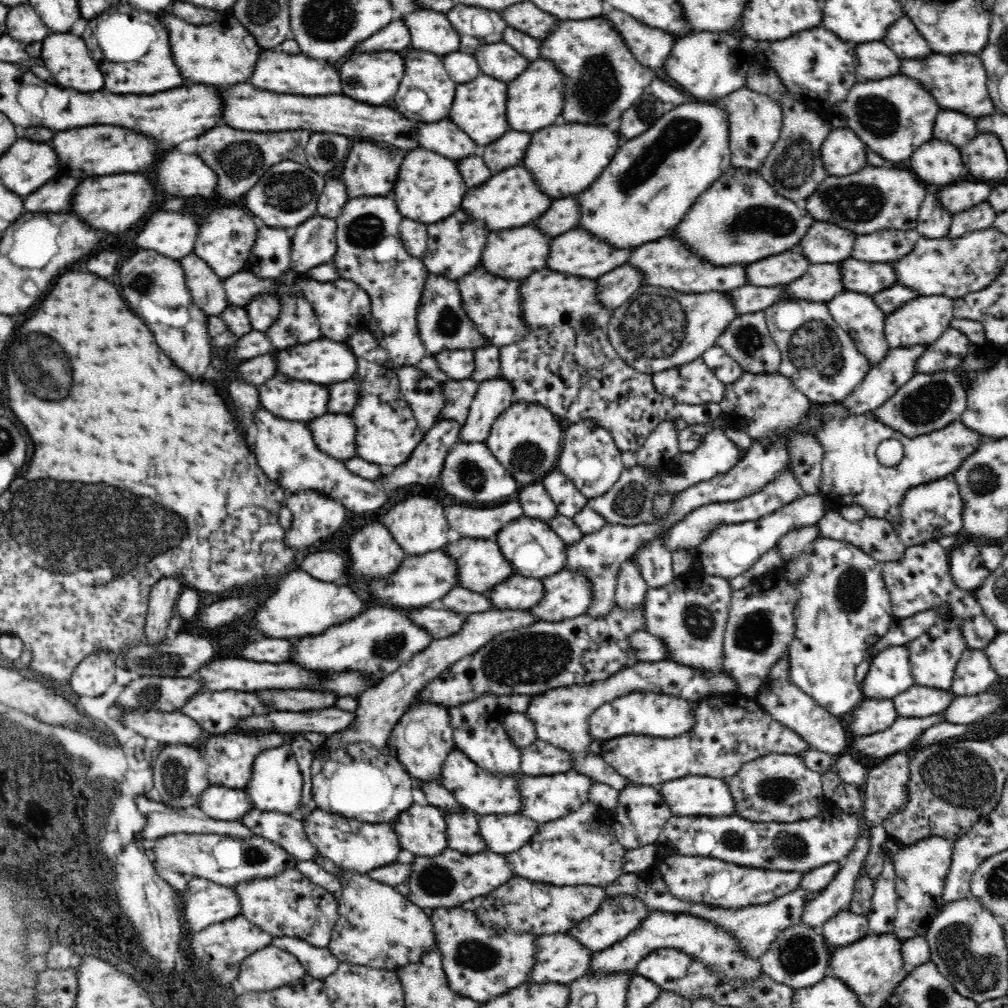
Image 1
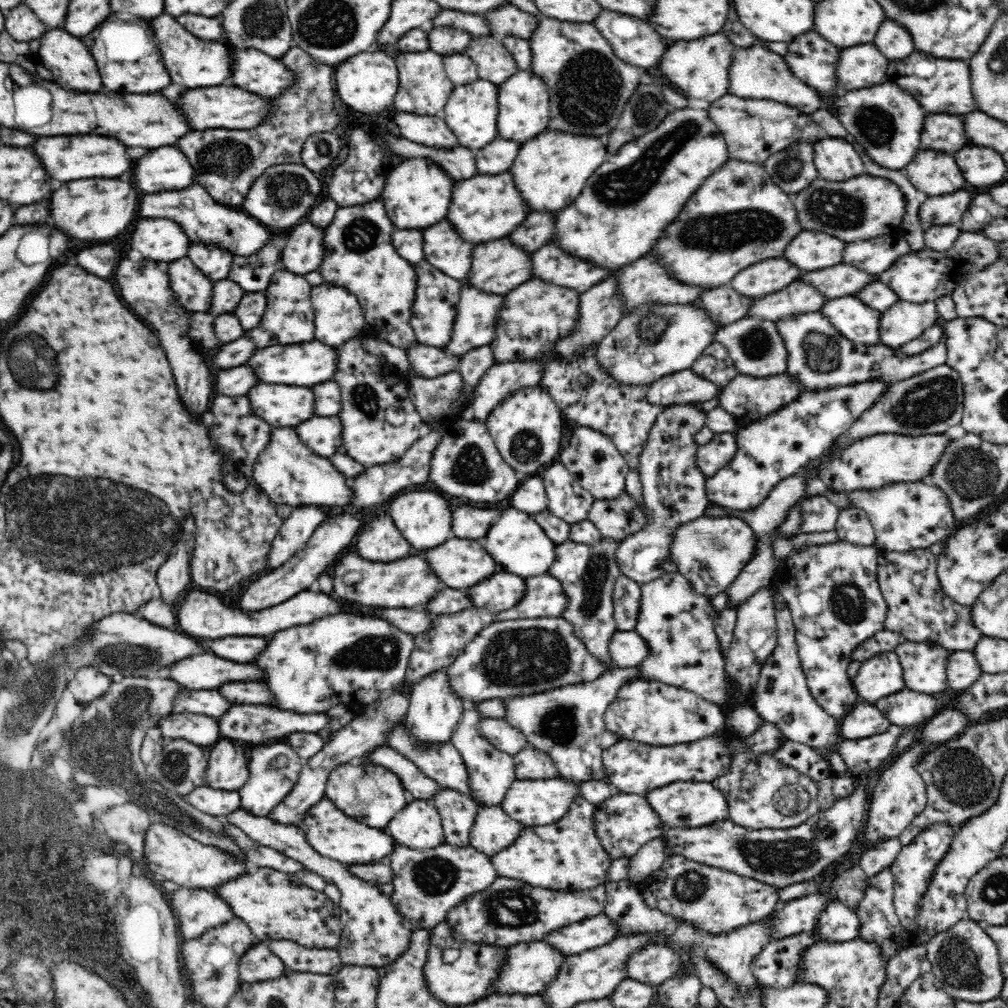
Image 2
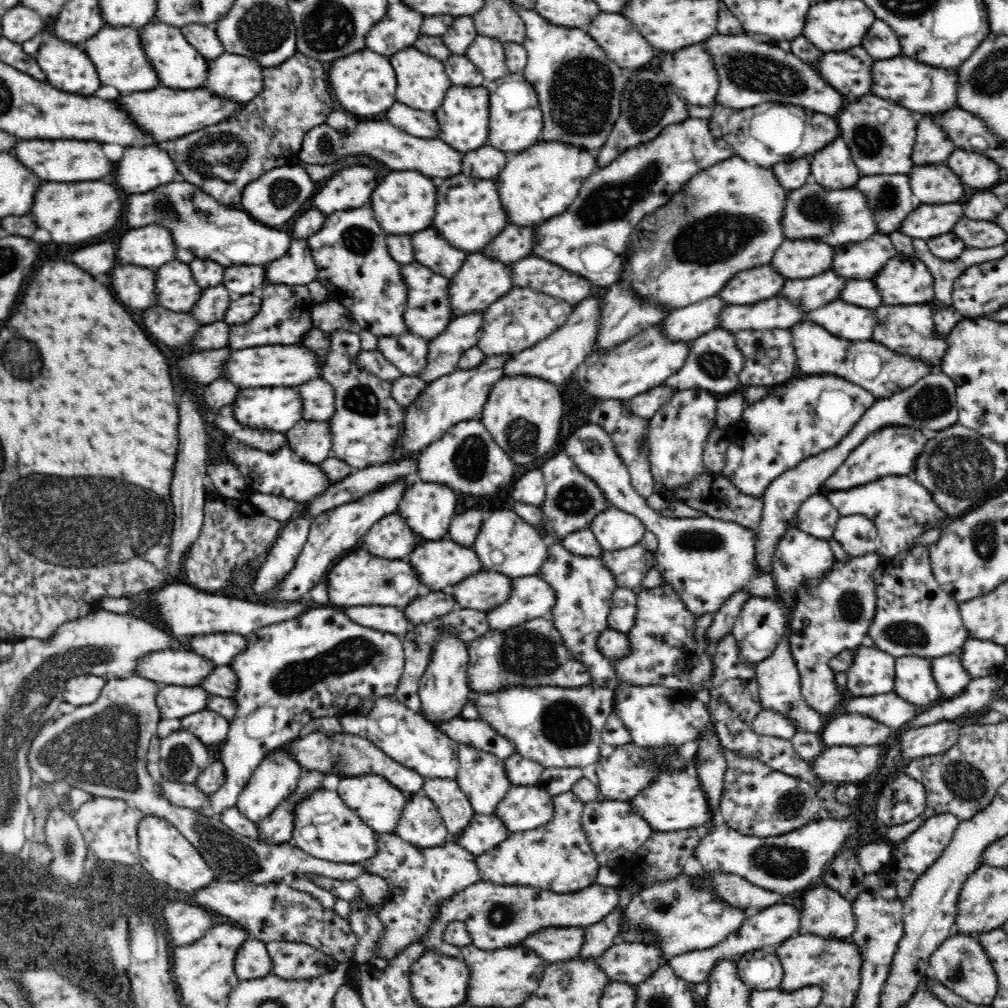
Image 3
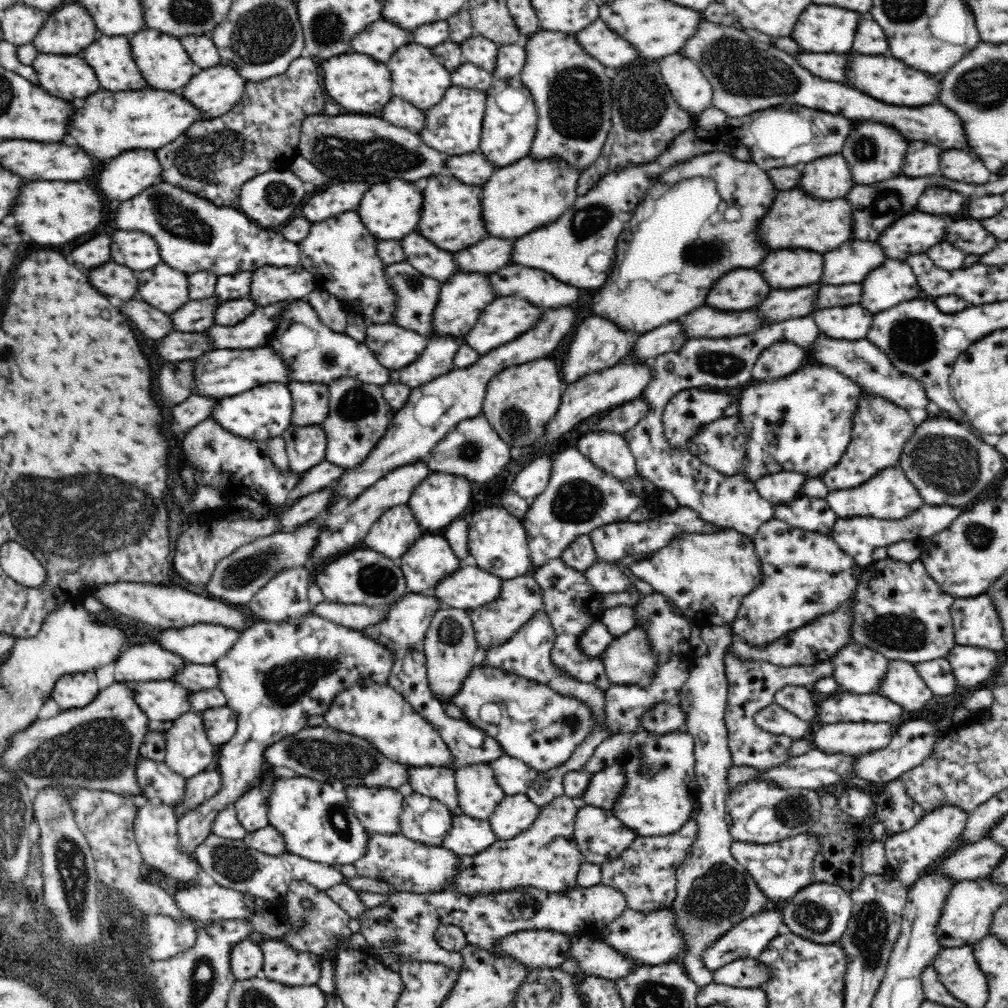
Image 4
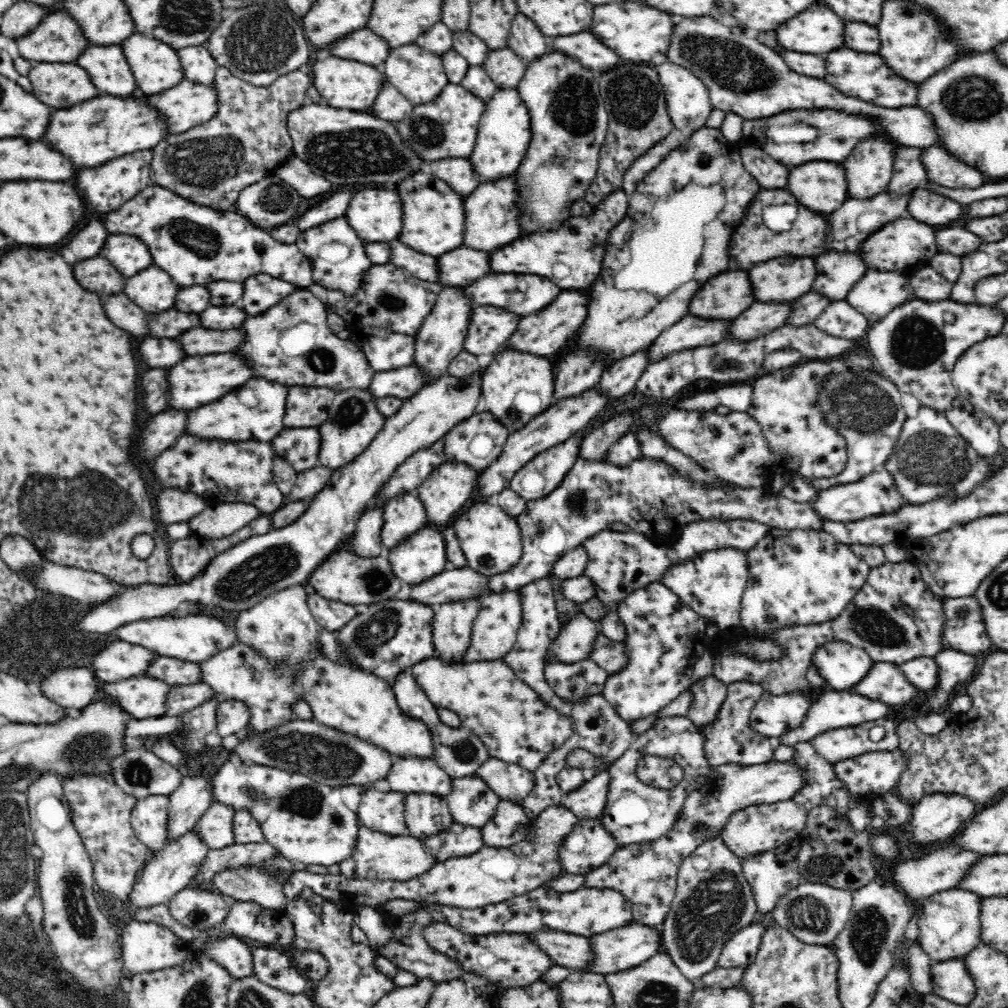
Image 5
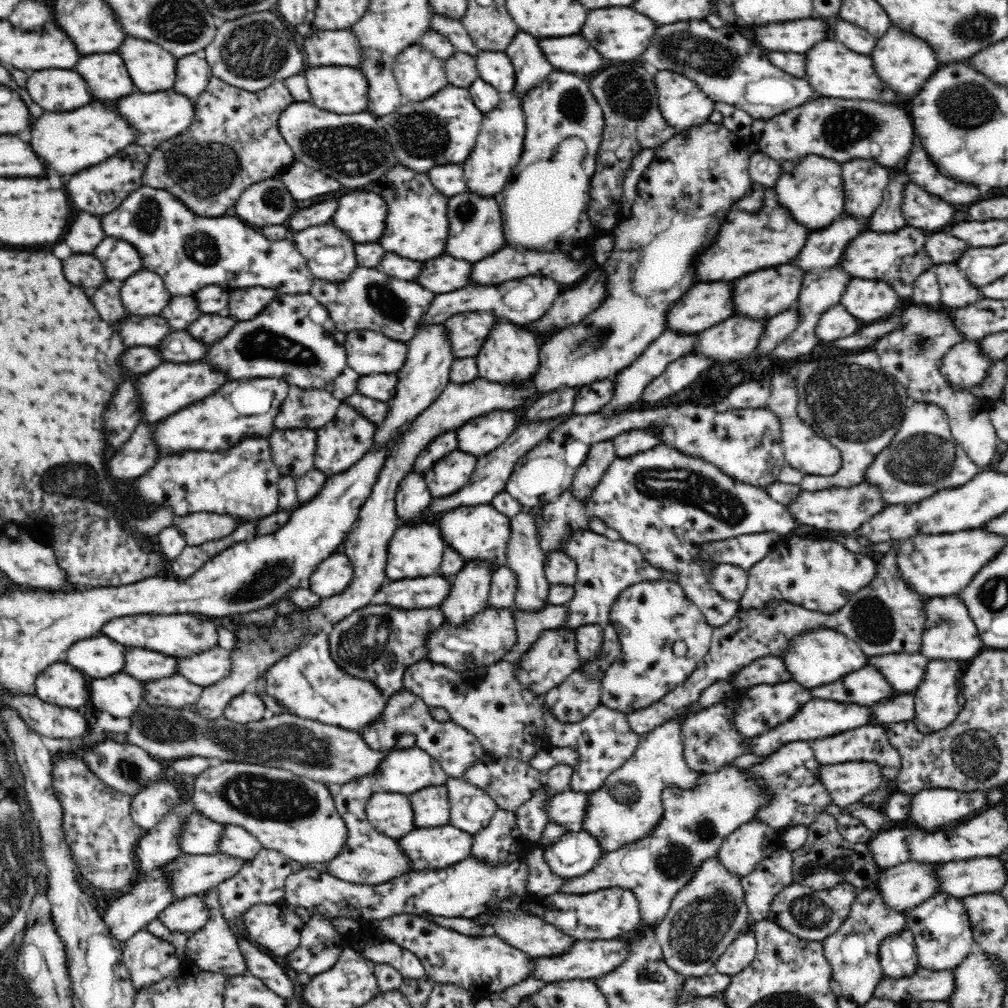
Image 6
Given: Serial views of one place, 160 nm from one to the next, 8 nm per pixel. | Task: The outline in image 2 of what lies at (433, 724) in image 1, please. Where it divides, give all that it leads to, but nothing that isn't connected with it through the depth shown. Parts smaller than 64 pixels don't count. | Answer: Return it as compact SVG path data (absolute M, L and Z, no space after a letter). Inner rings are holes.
M446 670L432 672L414 684L409 694L409 707L405 716L405 725L423 746L434 746L451 740L452 732L456 730L467 703L450 684Z

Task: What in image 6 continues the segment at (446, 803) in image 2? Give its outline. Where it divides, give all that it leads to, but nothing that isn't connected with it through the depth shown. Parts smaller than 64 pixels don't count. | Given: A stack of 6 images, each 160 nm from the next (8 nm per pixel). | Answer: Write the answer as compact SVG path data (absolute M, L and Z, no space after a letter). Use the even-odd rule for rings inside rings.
M418 746L388 751L372 775L382 791L407 796L426 787L445 784L449 777L440 763Z

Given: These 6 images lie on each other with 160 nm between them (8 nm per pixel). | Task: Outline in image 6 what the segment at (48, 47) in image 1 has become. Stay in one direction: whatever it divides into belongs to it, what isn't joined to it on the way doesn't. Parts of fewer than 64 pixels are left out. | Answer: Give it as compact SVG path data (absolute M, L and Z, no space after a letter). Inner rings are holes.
M74 70L32 71L28 73L24 87L32 100L48 112L68 112L92 102L84 78Z

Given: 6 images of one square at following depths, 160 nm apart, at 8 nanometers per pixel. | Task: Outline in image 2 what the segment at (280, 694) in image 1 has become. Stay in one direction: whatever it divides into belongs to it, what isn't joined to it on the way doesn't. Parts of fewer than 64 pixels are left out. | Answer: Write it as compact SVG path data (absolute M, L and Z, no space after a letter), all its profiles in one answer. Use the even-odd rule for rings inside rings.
M240 680L240 682L226 682L217 691L234 704L270 705L270 689L260 681Z

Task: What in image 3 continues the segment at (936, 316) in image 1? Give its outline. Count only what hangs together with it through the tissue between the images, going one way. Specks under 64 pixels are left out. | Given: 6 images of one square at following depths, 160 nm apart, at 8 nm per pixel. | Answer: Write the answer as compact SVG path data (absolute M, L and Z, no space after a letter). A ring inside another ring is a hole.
M910 304L910 305L880 305L875 308L876 326L872 334L872 340L884 345L886 348L912 359L918 359L922 363L928 363L933 372L940 373L944 355L947 353L949 342L946 336L935 331L934 305Z

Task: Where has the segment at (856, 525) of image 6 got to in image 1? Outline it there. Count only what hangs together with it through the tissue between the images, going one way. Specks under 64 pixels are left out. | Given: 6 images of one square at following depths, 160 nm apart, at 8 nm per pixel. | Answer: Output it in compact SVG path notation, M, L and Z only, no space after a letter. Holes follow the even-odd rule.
M941 478L910 487L900 500L900 519L890 521L898 539L905 547L916 547L929 540L938 541L944 536L963 534L963 503L958 485L952 478Z

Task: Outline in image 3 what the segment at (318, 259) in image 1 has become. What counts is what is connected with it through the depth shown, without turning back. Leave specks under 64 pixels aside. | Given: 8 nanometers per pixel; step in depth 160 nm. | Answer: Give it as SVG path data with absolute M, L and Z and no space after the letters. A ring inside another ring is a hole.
M293 238L288 252L264 267L266 285L308 286L317 280L316 265L307 239Z

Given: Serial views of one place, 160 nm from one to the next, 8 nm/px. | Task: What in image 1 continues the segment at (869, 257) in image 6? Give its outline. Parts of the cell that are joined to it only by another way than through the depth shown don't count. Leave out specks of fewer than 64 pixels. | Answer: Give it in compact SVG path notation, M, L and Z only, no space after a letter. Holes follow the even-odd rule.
M960 182L952 183L952 186L940 188L936 193L936 199L940 203L940 207L946 208L950 215L972 208L984 202L990 194L990 186L988 184L974 184L974 182Z

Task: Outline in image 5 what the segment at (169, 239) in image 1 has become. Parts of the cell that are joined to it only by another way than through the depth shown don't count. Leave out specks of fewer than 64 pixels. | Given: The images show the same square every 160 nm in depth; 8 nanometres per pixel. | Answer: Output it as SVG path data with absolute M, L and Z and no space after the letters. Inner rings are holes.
M122 234L116 238L114 236L106 238L102 256L112 264L116 262L116 268L124 276L134 276L152 264L150 252L144 246L144 242L136 240L134 236L122 236Z

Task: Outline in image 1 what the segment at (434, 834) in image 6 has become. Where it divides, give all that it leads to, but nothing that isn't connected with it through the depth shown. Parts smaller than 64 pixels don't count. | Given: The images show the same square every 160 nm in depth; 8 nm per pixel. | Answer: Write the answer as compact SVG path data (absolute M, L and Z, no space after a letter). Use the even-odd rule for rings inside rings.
M520 813L478 816L480 838L489 852L508 855L517 852L536 834L539 824Z

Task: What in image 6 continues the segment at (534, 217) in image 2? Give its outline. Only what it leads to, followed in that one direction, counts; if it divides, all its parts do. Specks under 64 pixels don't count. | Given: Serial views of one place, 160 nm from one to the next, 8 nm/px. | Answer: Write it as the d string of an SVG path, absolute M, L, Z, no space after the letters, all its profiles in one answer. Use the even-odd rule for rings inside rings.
M438 256L422 266L414 281L435 295L446 294L468 286L471 270L472 264L466 260Z

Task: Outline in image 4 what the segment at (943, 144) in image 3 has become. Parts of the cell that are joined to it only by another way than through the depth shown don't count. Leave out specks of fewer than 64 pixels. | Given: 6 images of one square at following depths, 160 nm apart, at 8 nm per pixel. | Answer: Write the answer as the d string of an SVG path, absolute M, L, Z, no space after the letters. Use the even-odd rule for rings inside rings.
M924 141L908 144L901 175L905 178L922 178L939 174L942 149Z

